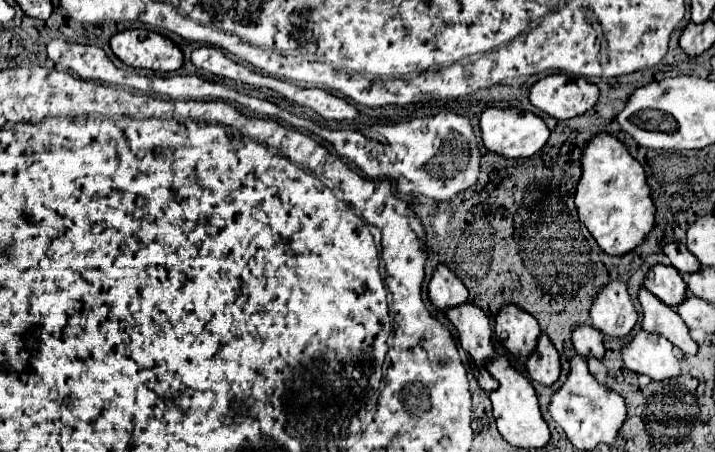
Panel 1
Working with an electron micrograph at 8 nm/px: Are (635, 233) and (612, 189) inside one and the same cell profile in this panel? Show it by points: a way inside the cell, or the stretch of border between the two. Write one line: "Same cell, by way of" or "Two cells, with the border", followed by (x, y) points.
Same cell, by way of (630, 237), (625, 213)

